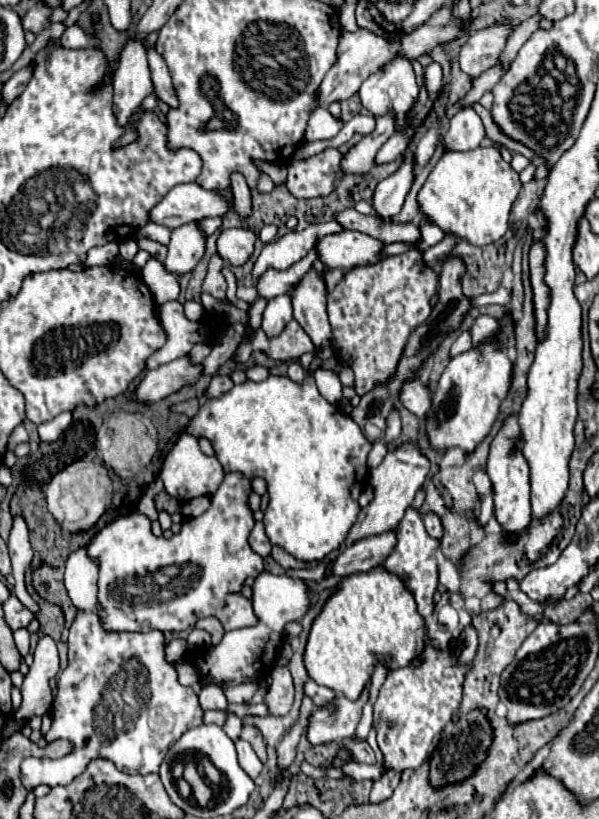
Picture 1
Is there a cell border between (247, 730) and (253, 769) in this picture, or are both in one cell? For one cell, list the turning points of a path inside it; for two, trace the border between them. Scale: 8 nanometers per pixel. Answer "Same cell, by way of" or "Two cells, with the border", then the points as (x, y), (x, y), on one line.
Two cells, with the border (240, 738), (252, 745), (256, 755), (263, 764)

